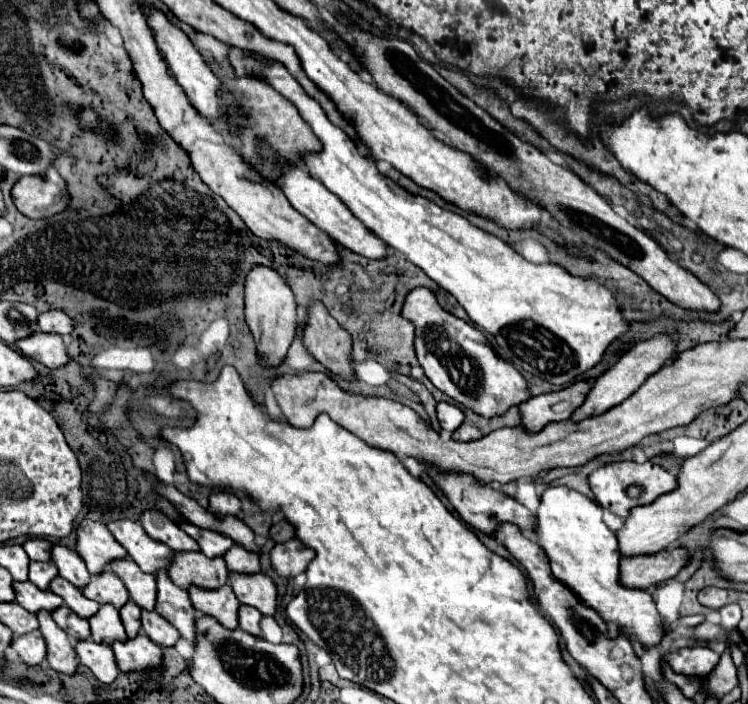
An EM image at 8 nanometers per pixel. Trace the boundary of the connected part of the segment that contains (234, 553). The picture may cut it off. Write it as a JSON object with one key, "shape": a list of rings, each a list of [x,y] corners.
{"shape":[[[233,543],[233,547],[225,553],[225,561],[229,571],[235,573],[259,573],[259,555],[241,547],[239,543]]]}

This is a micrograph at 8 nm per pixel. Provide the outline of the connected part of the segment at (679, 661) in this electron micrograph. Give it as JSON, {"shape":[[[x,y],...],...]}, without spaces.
{"shape":[[[689,647],[689,649],[679,649],[677,653],[665,655],[665,659],[671,663],[671,667],[677,673],[685,675],[698,675],[703,677],[708,675],[717,665],[720,656],[703,647]]]}

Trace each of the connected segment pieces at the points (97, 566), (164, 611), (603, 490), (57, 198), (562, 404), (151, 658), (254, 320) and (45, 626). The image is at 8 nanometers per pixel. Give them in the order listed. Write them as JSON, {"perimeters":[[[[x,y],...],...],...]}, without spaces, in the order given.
{"perimeters":[[[[83,519],[79,523],[75,549],[91,575],[101,573],[109,561],[127,557],[127,551],[113,539],[113,535],[107,531],[107,525],[91,519]]],[[[157,571],[157,605],[155,611],[169,619],[169,623],[189,641],[195,639],[195,607],[189,601],[189,595],[183,587],[177,587],[167,571]]],[[[615,461],[615,463],[607,463],[607,465],[601,465],[599,469],[595,469],[589,475],[589,485],[595,495],[595,501],[603,509],[607,509],[619,517],[625,517],[629,513],[629,509],[633,509],[637,505],[649,505],[661,493],[673,491],[677,487],[677,477],[653,461],[645,461],[645,463]]],[[[53,167],[45,175],[19,177],[11,189],[11,197],[15,207],[31,219],[51,217],[69,203],[67,185]]],[[[581,379],[565,389],[529,397],[525,403],[519,405],[523,425],[529,427],[529,431],[539,431],[541,427],[545,427],[545,423],[569,419],[585,401],[589,389],[591,381]]],[[[145,633],[137,635],[137,639],[125,639],[125,643],[117,641],[111,647],[119,671],[141,671],[161,665],[161,647],[157,647]]],[[[253,267],[245,277],[245,319],[255,335],[259,355],[265,365],[279,365],[287,355],[287,349],[297,333],[297,317],[295,317],[295,295],[287,285],[285,277],[279,275],[273,267]]],[[[41,611],[41,615],[37,615],[37,621],[39,621],[39,631],[47,643],[45,659],[49,667],[65,675],[75,673],[77,659],[75,659],[75,651],[73,651],[69,635],[65,635],[65,631],[57,627],[57,623],[51,619],[47,611]]]]}

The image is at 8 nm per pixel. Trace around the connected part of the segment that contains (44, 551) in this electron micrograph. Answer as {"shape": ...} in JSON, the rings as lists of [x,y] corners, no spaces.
{"shape":[[[27,539],[23,543],[23,549],[31,561],[49,561],[51,559],[51,543],[47,539]]]}

